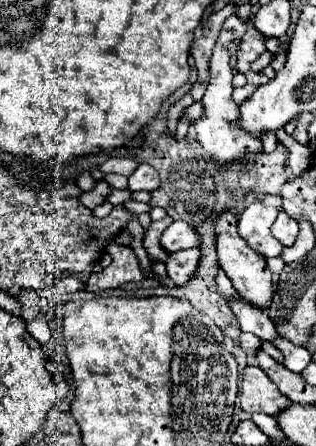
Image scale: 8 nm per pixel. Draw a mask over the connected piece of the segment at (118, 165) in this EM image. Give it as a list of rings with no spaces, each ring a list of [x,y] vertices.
[[[109,158],[107,162],[101,164],[99,170],[101,170],[103,174],[113,172],[113,174],[123,174],[123,176],[129,178],[137,166],[139,166],[139,164],[137,164],[135,160],[131,160],[131,158]]]

